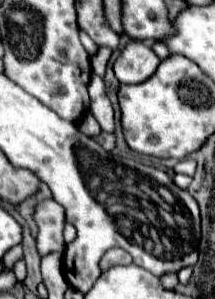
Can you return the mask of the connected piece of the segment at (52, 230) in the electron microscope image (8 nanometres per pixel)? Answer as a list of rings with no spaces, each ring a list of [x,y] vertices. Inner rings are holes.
[[[42,200],[34,208],[34,220],[38,226],[36,248],[40,256],[46,256],[50,252],[64,252],[66,244],[62,238],[62,230],[64,230],[62,206],[54,200]]]

